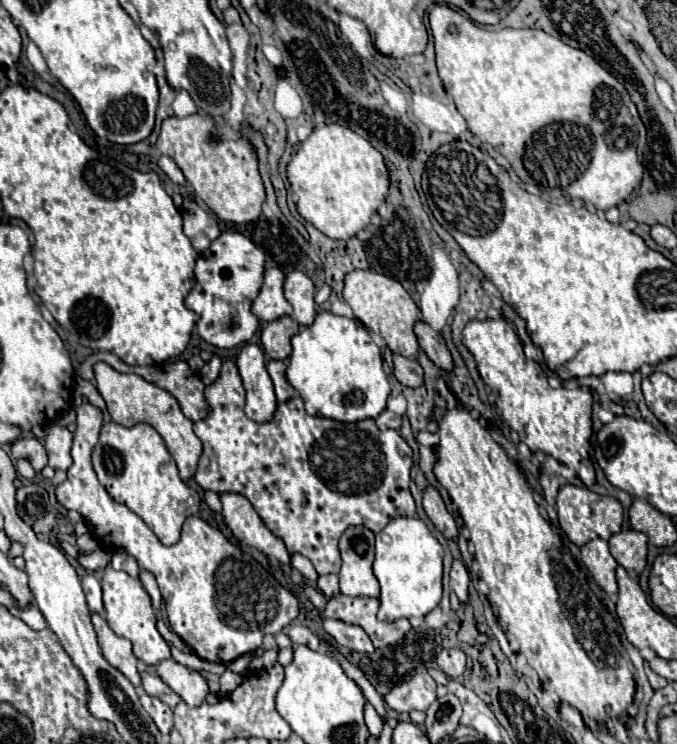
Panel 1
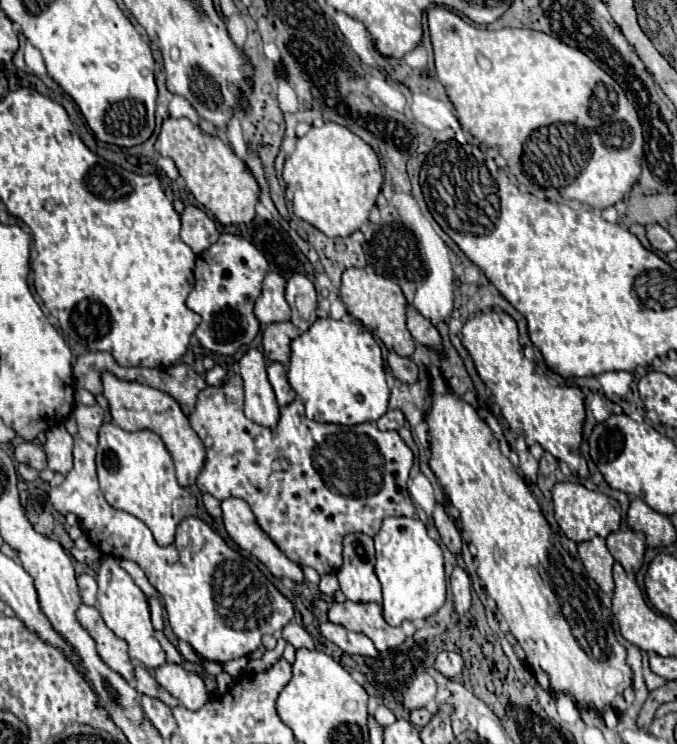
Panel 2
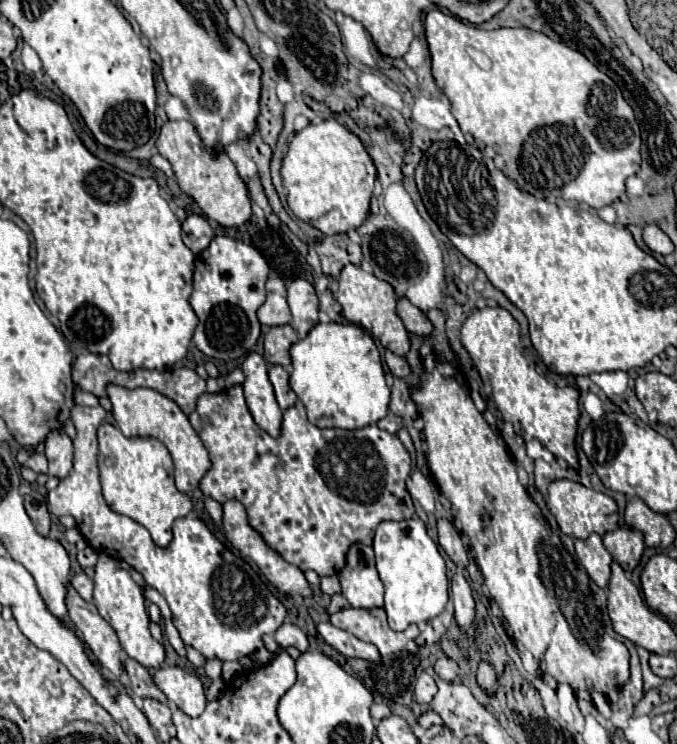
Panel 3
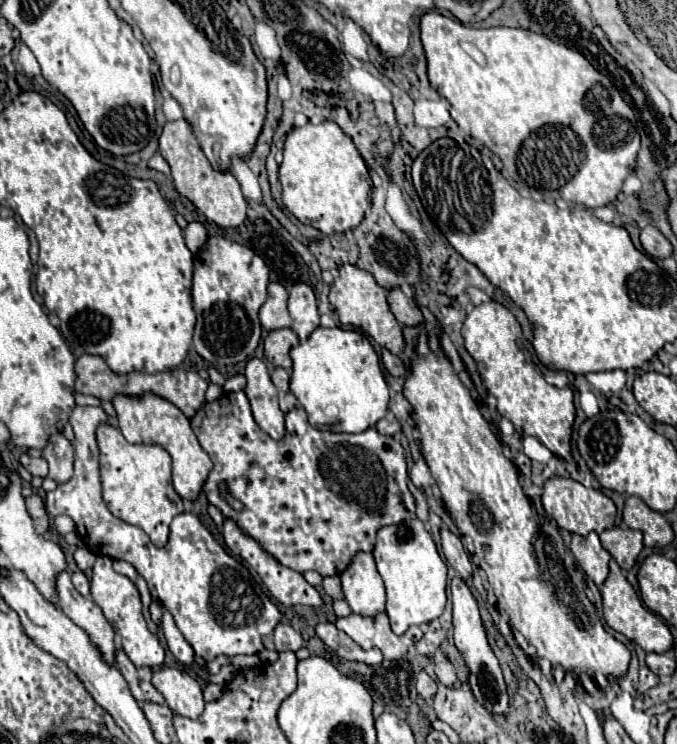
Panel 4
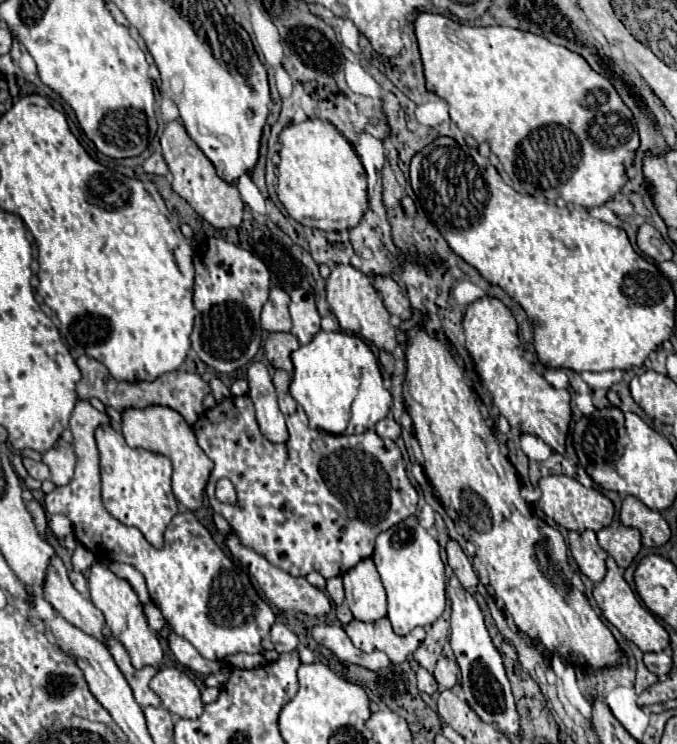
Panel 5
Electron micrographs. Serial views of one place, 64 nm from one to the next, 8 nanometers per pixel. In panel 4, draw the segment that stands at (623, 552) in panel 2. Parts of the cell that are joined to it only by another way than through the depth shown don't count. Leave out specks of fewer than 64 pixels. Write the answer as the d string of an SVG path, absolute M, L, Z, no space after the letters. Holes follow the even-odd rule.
M624 526L604 530L600 534L600 542L612 554L612 558L620 564L620 568L626 572L636 564L636 558L644 546L642 544L642 532L630 530Z

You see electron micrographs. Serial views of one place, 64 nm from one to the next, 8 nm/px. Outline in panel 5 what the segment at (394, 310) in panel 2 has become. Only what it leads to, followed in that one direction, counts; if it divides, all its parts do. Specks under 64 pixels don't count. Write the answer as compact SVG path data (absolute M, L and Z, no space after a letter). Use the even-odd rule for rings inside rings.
M350 264L336 266L330 274L330 278L326 280L326 300L330 304L330 310L336 314L342 330L354 332L390 354L396 350L396 346L398 346L396 328L390 322L390 314L382 302L382 296L378 294L378 290L372 284L372 278L368 278L364 272L356 270Z

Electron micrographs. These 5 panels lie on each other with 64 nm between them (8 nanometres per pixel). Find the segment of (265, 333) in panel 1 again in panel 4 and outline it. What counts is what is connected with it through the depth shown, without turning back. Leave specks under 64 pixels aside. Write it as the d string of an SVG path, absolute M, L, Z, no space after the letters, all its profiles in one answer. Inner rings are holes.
M290 328L272 330L264 340L264 358L272 366L282 366L282 368L290 370L292 368L292 360L288 356L288 352L296 344L298 344L298 336L296 336L294 330L290 330Z

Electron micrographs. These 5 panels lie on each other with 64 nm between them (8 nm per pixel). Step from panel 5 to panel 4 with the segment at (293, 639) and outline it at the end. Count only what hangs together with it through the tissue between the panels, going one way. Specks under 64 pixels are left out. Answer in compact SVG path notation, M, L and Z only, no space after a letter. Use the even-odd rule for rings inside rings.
M280 622L274 630L274 644L276 644L278 652L282 652L282 650L296 652L298 648L304 646L304 640L302 640L302 634L296 632L288 622Z

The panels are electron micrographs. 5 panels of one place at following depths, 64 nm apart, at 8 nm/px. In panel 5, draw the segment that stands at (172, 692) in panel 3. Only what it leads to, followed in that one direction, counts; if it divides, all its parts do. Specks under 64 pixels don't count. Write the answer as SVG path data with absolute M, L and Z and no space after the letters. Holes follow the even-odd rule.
M160 668L150 680L150 688L162 698L166 710L180 718L198 718L204 702L198 686L178 668Z

